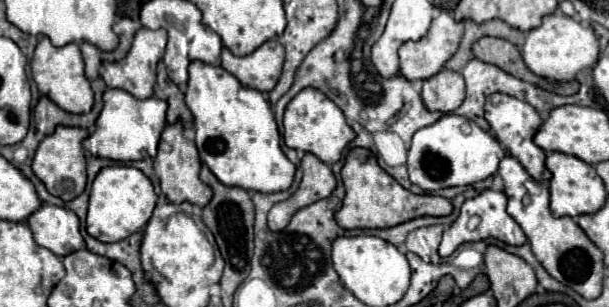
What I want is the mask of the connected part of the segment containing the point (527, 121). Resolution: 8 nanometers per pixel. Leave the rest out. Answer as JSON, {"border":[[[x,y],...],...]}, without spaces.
{"border":[[[493,93],[485,101],[485,119],[495,131],[495,137],[499,139],[499,143],[527,169],[527,173],[531,173],[531,177],[535,177],[537,181],[551,179],[551,173],[545,167],[545,151],[533,143],[533,135],[537,133],[543,121],[527,101],[519,101],[517,97],[511,97],[507,93]]]}

